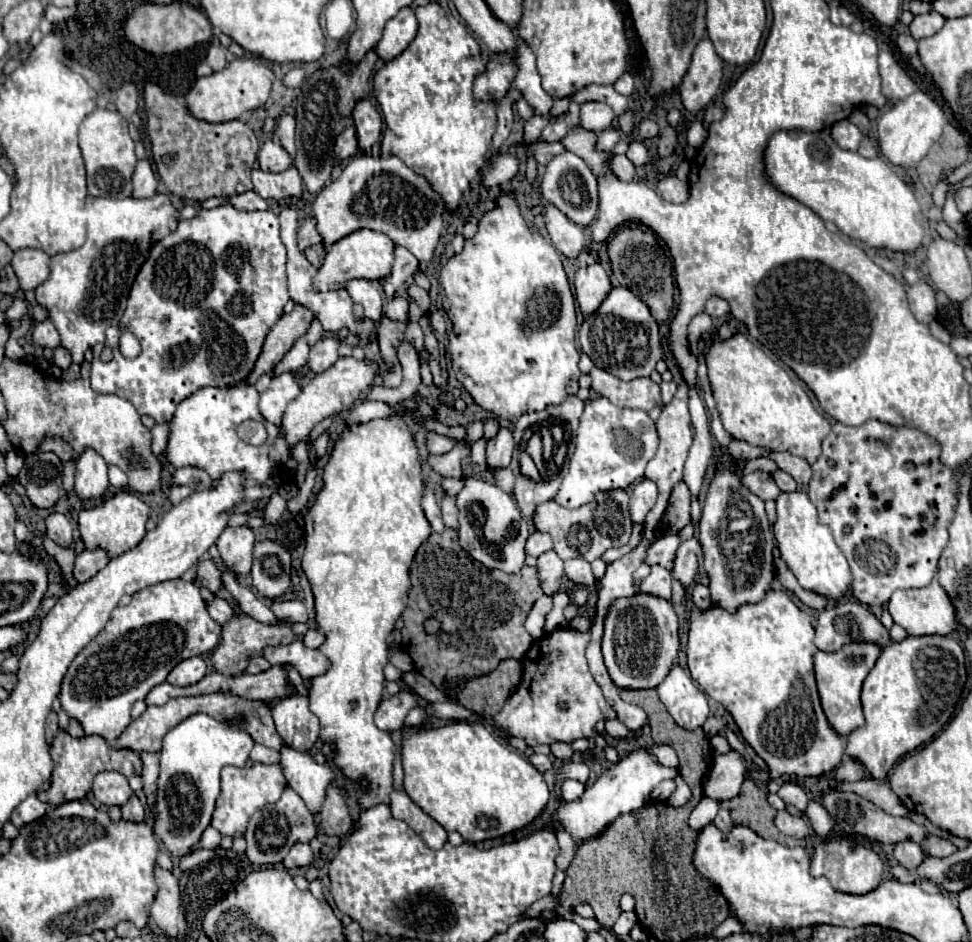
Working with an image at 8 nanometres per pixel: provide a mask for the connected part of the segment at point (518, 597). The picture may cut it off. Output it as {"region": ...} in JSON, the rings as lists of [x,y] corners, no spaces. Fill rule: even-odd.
{"region":[[[446,528],[440,534],[432,532],[418,548],[410,578],[410,602],[402,612],[402,650],[412,658],[414,668],[436,688],[448,692],[462,688],[470,678],[496,670],[506,658],[520,660],[534,644],[534,638],[524,628],[524,620],[534,602],[544,594],[536,568],[524,566],[518,574],[490,570],[462,550],[456,530]],[[428,616],[436,616],[444,624],[434,636],[422,630],[422,622]],[[446,680],[450,682],[448,686],[444,686]]]}

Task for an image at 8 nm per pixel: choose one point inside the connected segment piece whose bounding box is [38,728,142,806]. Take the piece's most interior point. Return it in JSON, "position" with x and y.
{"position":[78,760]}

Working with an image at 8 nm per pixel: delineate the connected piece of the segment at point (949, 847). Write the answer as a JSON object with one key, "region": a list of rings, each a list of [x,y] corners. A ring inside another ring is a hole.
{"region":[[[930,834],[930,836],[924,840],[922,850],[924,850],[924,852],[928,852],[930,856],[944,858],[944,856],[954,854],[956,846],[954,846],[952,842],[948,842],[948,840],[944,840],[944,838],[938,838],[938,836],[932,836],[932,834]]]}

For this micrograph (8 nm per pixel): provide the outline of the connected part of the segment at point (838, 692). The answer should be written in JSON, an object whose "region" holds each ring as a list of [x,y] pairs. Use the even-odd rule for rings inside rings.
{"region":[[[850,642],[836,652],[814,654],[814,672],[816,672],[822,708],[832,728],[842,736],[850,734],[854,728],[860,728],[864,724],[862,702],[860,702],[862,682],[868,676],[868,672],[874,668],[880,654],[882,654],[882,648],[874,642]]]}

